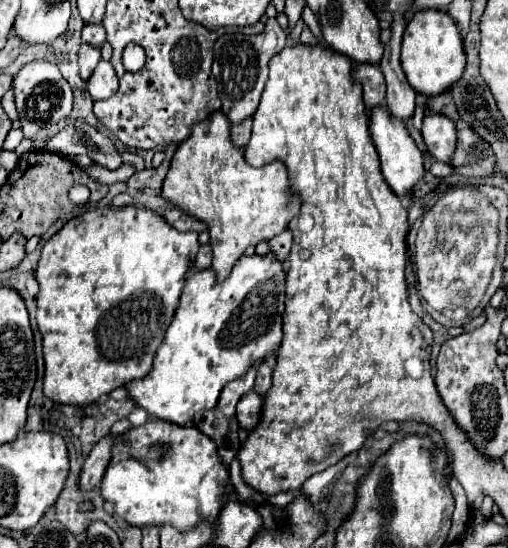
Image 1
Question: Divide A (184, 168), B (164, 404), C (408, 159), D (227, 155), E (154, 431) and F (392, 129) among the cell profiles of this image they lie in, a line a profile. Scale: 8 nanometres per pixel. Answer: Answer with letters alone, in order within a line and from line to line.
A D
B
C F
E

